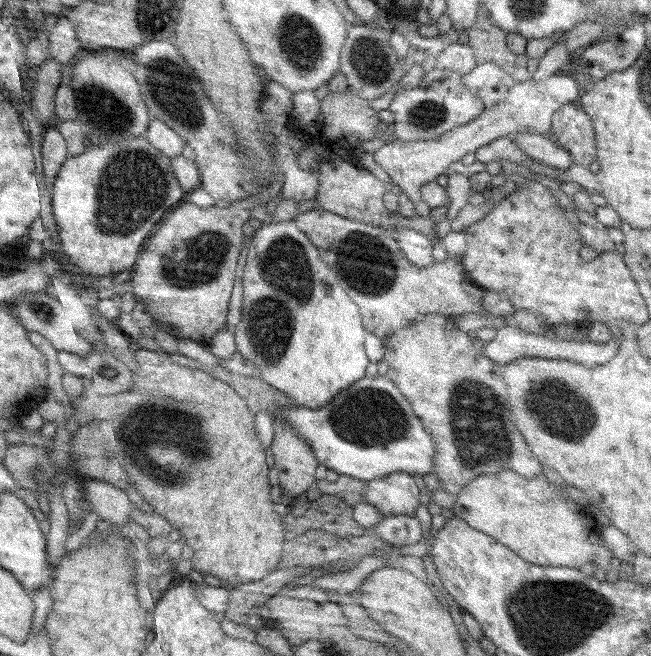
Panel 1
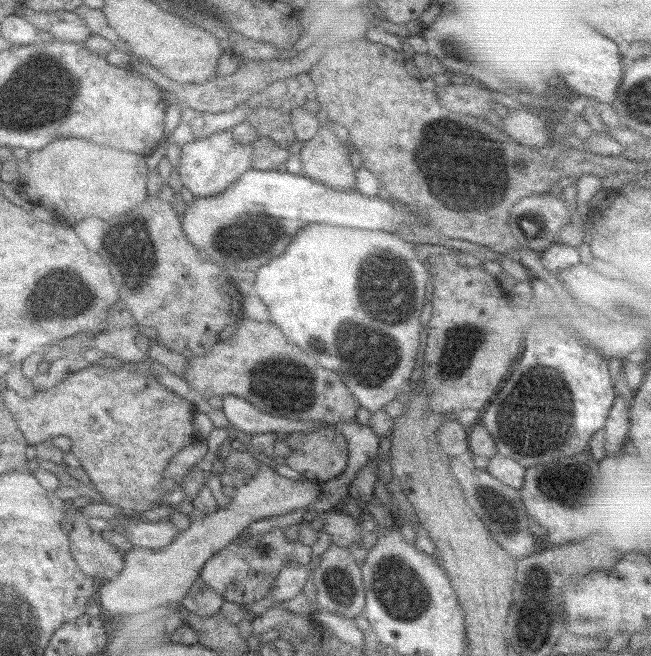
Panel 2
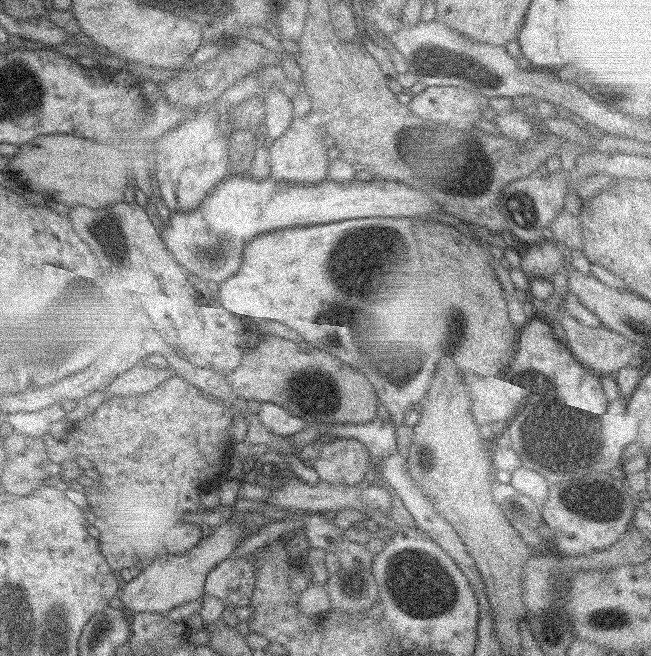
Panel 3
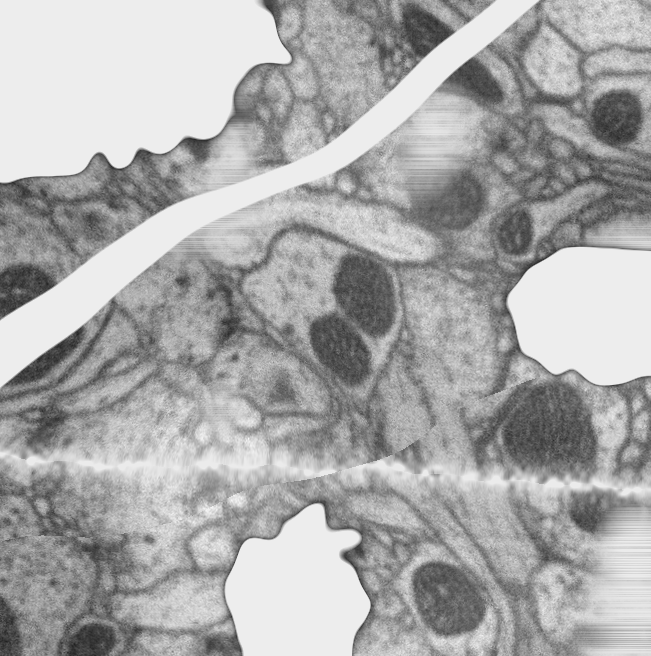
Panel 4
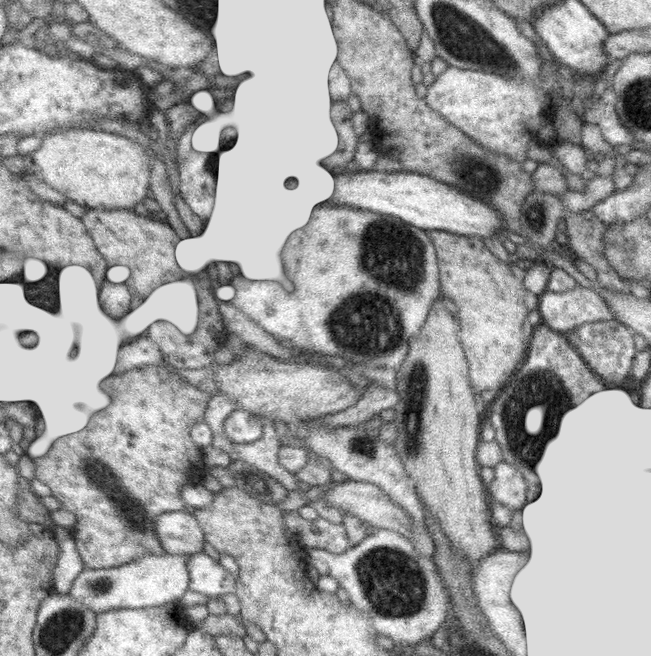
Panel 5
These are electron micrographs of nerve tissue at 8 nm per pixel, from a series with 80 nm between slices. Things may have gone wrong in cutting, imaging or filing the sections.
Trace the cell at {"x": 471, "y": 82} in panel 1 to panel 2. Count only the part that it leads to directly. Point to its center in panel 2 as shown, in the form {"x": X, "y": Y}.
{"x": 202, "y": 601}

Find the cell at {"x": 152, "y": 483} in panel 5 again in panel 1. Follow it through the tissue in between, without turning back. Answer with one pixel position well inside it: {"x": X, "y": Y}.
{"x": 526, "y": 248}

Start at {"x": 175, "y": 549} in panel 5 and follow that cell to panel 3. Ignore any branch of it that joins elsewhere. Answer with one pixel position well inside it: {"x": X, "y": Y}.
{"x": 182, "y": 538}

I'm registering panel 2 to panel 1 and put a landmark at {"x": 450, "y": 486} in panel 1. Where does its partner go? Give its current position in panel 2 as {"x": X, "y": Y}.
{"x": 154, "y": 190}

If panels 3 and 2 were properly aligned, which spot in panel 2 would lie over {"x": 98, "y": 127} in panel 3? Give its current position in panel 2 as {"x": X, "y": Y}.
{"x": 119, "y": 130}

